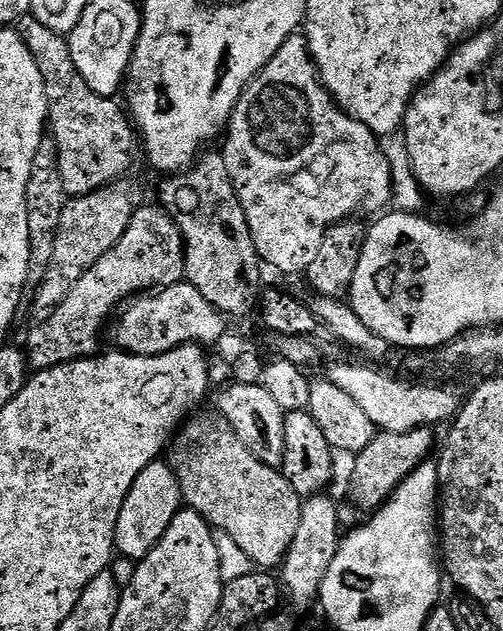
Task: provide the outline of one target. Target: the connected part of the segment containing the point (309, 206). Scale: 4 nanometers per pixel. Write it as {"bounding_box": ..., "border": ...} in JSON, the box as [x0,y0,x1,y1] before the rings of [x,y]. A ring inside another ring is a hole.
{"bounding_box":[225,35,394,275],"border":[[[292,35],[285,44],[277,51],[277,55],[273,55],[270,63],[251,80],[251,84],[247,86],[246,91],[241,95],[241,99],[235,108],[235,114],[229,122],[229,132],[227,137],[227,149],[225,148],[225,156],[228,165],[232,169],[232,177],[239,190],[239,198],[243,204],[243,210],[247,216],[247,222],[251,228],[251,234],[255,237],[255,245],[261,251],[263,261],[273,263],[280,268],[283,275],[289,273],[302,274],[311,266],[313,259],[317,259],[317,251],[321,251],[321,243],[323,236],[332,229],[333,226],[339,224],[340,221],[346,221],[354,218],[363,204],[367,204],[371,209],[386,210],[392,204],[394,194],[394,166],[385,154],[379,150],[380,138],[370,128],[363,119],[356,119],[354,116],[346,117],[342,113],[344,110],[337,104],[336,98],[330,89],[323,84],[319,70],[315,64],[315,58],[311,55],[311,46],[306,36]]]}

